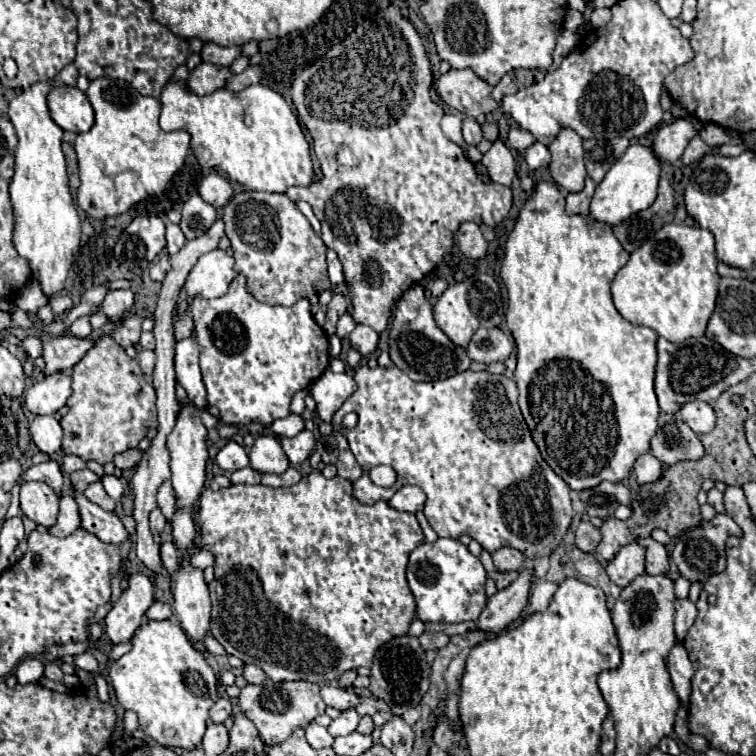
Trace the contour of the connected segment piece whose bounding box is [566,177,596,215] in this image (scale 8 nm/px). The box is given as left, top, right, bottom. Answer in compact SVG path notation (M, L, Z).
M588 177L582 191L566 195L566 211L568 213L578 213L578 215L588 215L594 191L596 191L596 183Z

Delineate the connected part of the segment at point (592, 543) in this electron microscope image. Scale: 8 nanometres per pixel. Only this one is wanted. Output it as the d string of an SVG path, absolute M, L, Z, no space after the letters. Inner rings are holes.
M582 521L576 529L576 547L586 553L594 553L598 543L600 543L600 529L596 529L592 523Z

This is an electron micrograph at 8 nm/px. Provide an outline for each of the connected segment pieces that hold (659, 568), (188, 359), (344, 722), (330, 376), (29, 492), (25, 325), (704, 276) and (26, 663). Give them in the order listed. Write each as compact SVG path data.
M652 537L638 539L646 547L646 573L648 575L666 575L670 569L670 559L664 545L656 543Z
M194 337L176 343L176 381L186 389L188 397L198 409L206 409L206 389L200 377L198 365L198 345Z
M346 709L342 711L342 715L338 719L332 721L332 725L328 727L332 737L340 737L340 735L350 735L352 731L356 731L360 723L360 715L354 709Z
M326 369L320 379L316 379L310 385L310 393L316 401L316 411L320 415L320 419L324 423L332 421L332 415L336 413L336 409L342 407L342 403L356 391L356 381L352 377L352 373L332 373L330 369Z
M28 481L20 489L20 509L34 523L52 527L58 517L60 495L42 481Z
M16 309L16 311L12 313L12 321L14 321L14 325L18 325L18 327L22 327L22 329L34 329L32 317L30 317L28 313L24 313L22 309Z
M670 223L670 225L664 225L640 249L636 249L630 255L630 261L616 273L612 281L612 299L620 315L630 323L646 325L654 329L660 337L672 343L682 343L690 337L702 337L706 333L706 325L716 305L718 279L720 275L716 271L716 251L714 251L712 233L700 227Z
M26 657L18 667L16 667L16 677L18 683L38 683L40 677L44 675L44 663L38 657Z

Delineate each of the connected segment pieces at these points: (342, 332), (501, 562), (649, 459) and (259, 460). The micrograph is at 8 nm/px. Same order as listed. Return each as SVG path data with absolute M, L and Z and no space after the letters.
M344 313L344 315L340 317L340 321L338 321L336 335L338 335L340 339L348 339L348 335L354 331L354 327L356 327L356 323L352 321L352 317L350 317L348 313Z
M502 547L502 549L494 551L492 559L494 559L494 565L498 571L520 571L526 561L526 557L514 547Z
M644 453L636 459L634 463L634 473L638 477L638 483L650 483L656 481L662 473L662 463L652 455L652 453Z
M260 435L250 449L250 465L260 473L284 473L290 467L284 449L280 449L280 439L274 435Z

